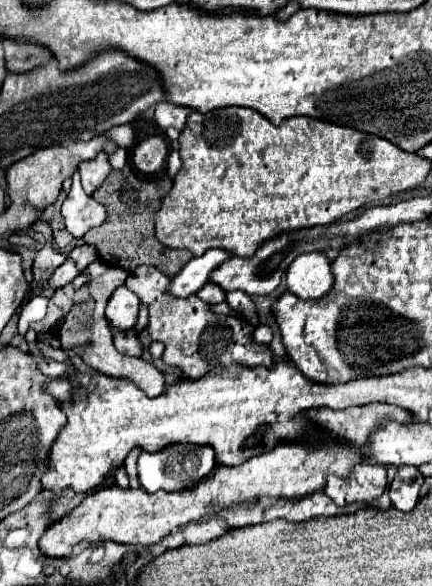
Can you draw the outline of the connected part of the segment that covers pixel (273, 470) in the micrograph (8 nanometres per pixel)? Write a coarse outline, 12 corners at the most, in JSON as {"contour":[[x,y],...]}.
{"contour":[[395,405],[309,411],[341,443],[279,443],[183,493],[103,487],[39,539],[143,547],[263,497],[295,499],[367,461]]}

